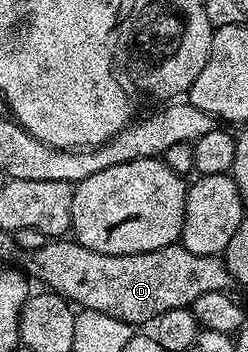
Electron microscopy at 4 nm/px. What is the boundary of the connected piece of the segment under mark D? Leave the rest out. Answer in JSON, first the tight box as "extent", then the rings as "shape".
{"extent":[16,239,232,327],"shape":[[[50,239],[47,240],[44,247],[40,247],[40,251],[29,253],[19,249],[16,261],[19,266],[26,265],[22,266],[25,272],[35,282],[37,282],[36,280],[43,281],[46,284],[43,286],[49,292],[58,293],[67,301],[77,303],[83,309],[115,316],[116,319],[126,322],[131,327],[137,327],[141,321],[153,322],[154,317],[164,311],[193,306],[199,293],[226,291],[231,288],[229,285],[232,285],[230,271],[221,256],[192,255],[192,251],[188,251],[180,243],[156,251],[144,251],[136,255],[104,255],[84,247],[79,241],[73,239]]]}

